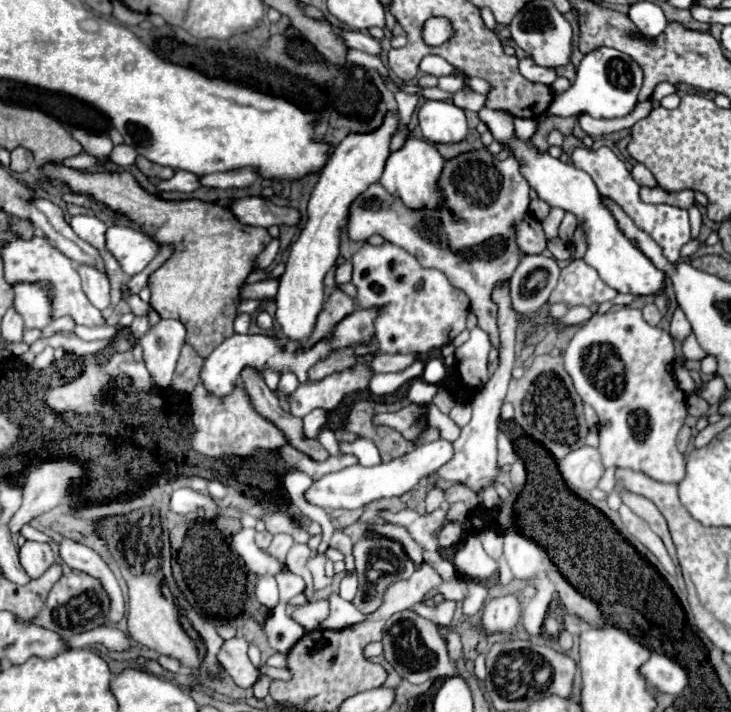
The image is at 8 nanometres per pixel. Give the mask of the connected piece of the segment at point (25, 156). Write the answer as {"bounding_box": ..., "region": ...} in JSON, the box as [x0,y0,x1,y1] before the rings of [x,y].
{"bounding_box":[10,147,34,173],"region":[[[18,147],[16,151],[12,151],[10,155],[12,155],[12,165],[10,165],[10,169],[12,169],[14,173],[24,173],[24,171],[28,171],[30,165],[32,165],[32,161],[34,161],[34,155],[32,155],[30,151],[24,151],[22,147]]]}

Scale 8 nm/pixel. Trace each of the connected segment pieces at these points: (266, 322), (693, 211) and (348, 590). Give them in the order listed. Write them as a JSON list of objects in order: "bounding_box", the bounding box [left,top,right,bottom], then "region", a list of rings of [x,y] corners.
[{"bounding_box":[256,309,274,331],"region":[[[260,309],[258,313],[256,313],[256,325],[260,327],[260,329],[268,329],[268,331],[274,331],[274,319],[272,319],[272,315],[266,311],[266,309]]]},{"bounding_box":[690,205,702,239],"region":[[[696,205],[690,207],[690,225],[692,225],[692,239],[698,239],[700,233],[700,225],[702,225],[702,213]]]},{"bounding_box":[338,575,358,601],"region":[[[346,575],[346,577],[342,577],[342,581],[340,581],[340,591],[338,591],[338,595],[340,595],[342,599],[352,601],[354,595],[356,595],[356,589],[358,589],[358,579],[356,579],[356,575]]]}]

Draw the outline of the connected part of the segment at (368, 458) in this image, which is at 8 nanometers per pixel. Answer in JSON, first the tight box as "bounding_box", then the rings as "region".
{"bounding_box":[340,439,382,467],"region":[[[356,439],[354,443],[342,443],[340,449],[344,453],[354,453],[358,457],[358,463],[364,467],[372,467],[382,461],[378,447],[370,439]]]}

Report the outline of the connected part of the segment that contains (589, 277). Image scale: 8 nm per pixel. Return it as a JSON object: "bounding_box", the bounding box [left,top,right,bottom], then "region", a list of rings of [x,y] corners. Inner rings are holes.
{"bounding_box":[550,259,616,309],"region":[[[570,259],[550,295],[550,303],[564,303],[568,309],[576,305],[592,307],[612,301],[614,297],[616,291],[600,279],[596,269],[586,265],[582,259]]]}

